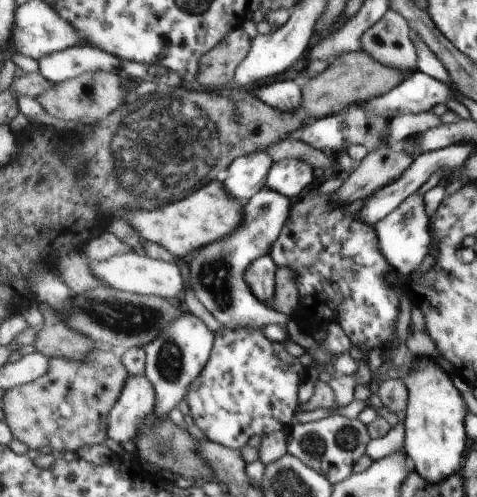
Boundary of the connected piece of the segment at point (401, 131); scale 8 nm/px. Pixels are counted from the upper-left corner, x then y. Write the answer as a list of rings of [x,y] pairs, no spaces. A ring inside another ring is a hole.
[[[433,111],[418,114],[399,114],[389,123],[386,145],[399,147],[404,140],[417,133],[425,133],[442,125],[440,116]]]

